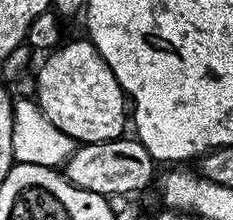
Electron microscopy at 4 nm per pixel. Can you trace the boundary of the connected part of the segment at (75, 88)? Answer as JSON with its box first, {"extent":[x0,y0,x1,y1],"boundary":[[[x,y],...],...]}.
{"extent":[34,37,126,144],"boundary":[[[81,37],[73,43],[65,42],[56,47],[48,57],[36,75],[34,92],[42,113],[46,113],[46,117],[50,117],[50,121],[54,121],[54,125],[77,144],[121,138],[125,134],[126,96],[95,45]]]}

